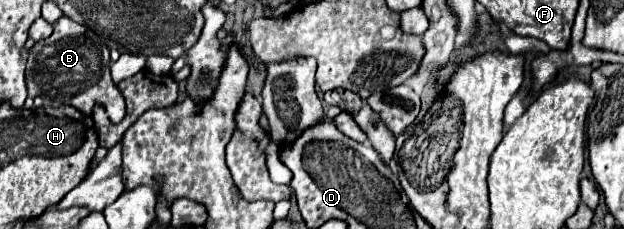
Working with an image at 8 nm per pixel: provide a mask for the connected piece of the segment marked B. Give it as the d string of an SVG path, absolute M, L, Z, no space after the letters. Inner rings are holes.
M62 16L54 24L54 32L46 40L36 42L28 52L30 52L30 56L28 56L28 62L26 62L26 86L28 86L28 96L30 98L36 98L36 96L50 98L50 100L54 98L60 104L74 106L76 110L80 110L86 116L92 116L94 106L100 104L100 106L104 106L104 110L106 110L112 124L120 124L124 120L124 116L126 116L124 96L112 84L112 78L110 78L110 52L108 52L104 40L96 32L92 32L90 28L86 28L82 24L72 22L66 16Z

